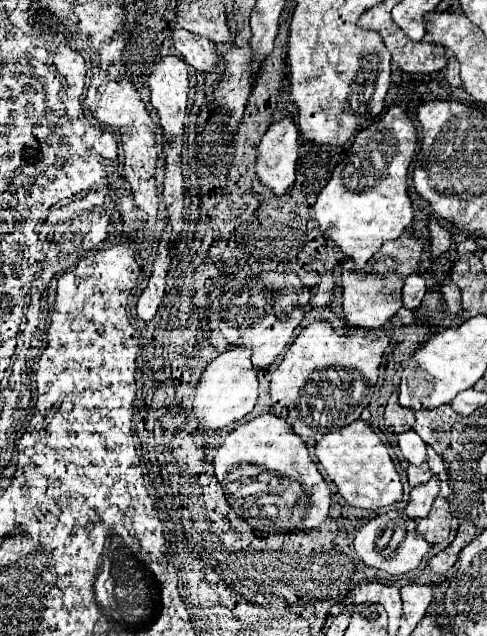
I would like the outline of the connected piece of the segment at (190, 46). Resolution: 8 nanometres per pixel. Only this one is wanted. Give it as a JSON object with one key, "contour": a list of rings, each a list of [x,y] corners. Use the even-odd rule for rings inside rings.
{"contour":[[[173,30],[173,44],[183,60],[199,72],[209,72],[219,62],[215,46],[199,34],[191,34],[187,30]]]}

